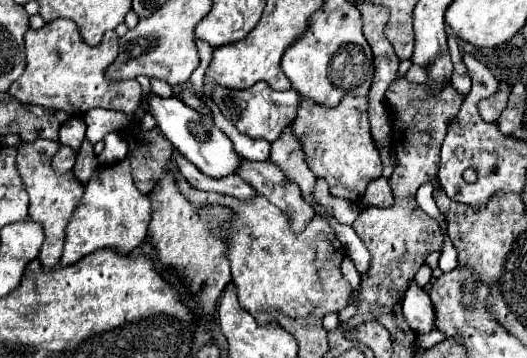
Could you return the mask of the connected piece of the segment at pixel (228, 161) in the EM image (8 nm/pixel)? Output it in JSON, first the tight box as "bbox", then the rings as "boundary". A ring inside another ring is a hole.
{"bbox":[141,93,243,179],"boundary":[[[153,93],[149,95],[149,107],[147,105],[141,107],[143,111],[149,111],[155,117],[157,127],[163,131],[163,135],[173,143],[173,147],[177,147],[181,155],[185,155],[199,171],[203,171],[203,175],[213,179],[223,179],[239,171],[243,157],[235,151],[231,139],[225,133],[221,133],[219,127],[215,127],[211,113],[199,113],[189,105],[185,105],[183,101],[179,101],[177,97],[163,99]]]}

